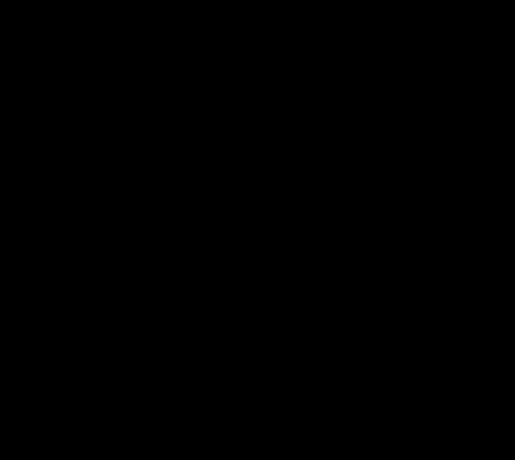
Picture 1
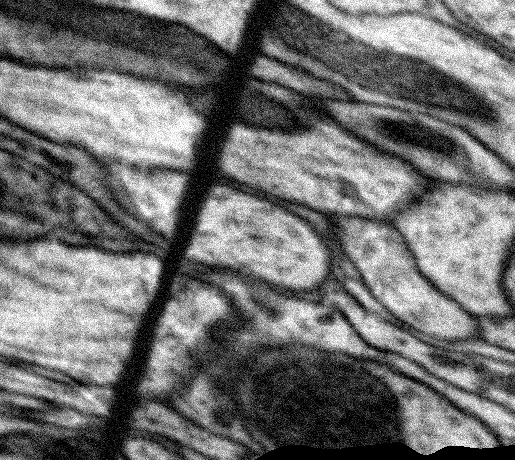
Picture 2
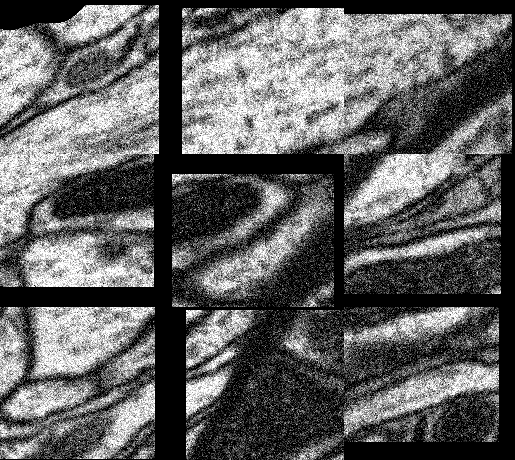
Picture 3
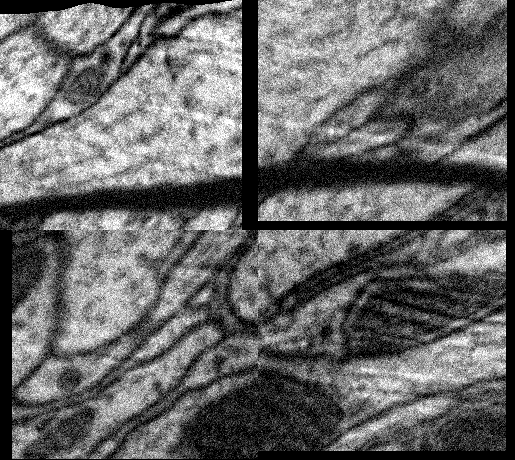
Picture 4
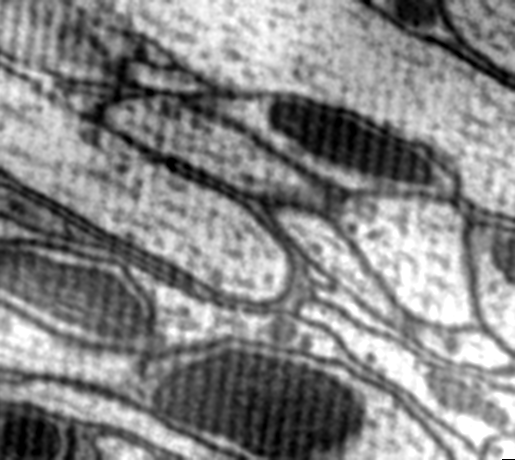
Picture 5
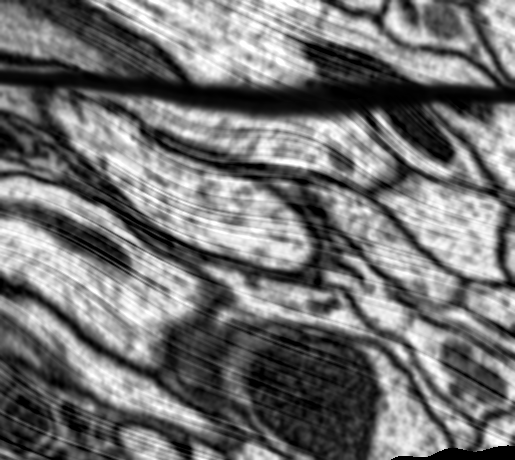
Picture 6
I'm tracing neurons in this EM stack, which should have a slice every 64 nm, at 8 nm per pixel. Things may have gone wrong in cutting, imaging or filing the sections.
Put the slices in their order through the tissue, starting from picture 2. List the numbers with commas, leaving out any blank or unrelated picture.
2, 6, 3, 5, 4

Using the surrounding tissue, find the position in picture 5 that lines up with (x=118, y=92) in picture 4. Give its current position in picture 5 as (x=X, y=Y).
(x=369, y=17)

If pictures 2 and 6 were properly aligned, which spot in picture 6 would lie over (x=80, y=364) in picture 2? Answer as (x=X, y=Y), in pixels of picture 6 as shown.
(x=19, y=269)

